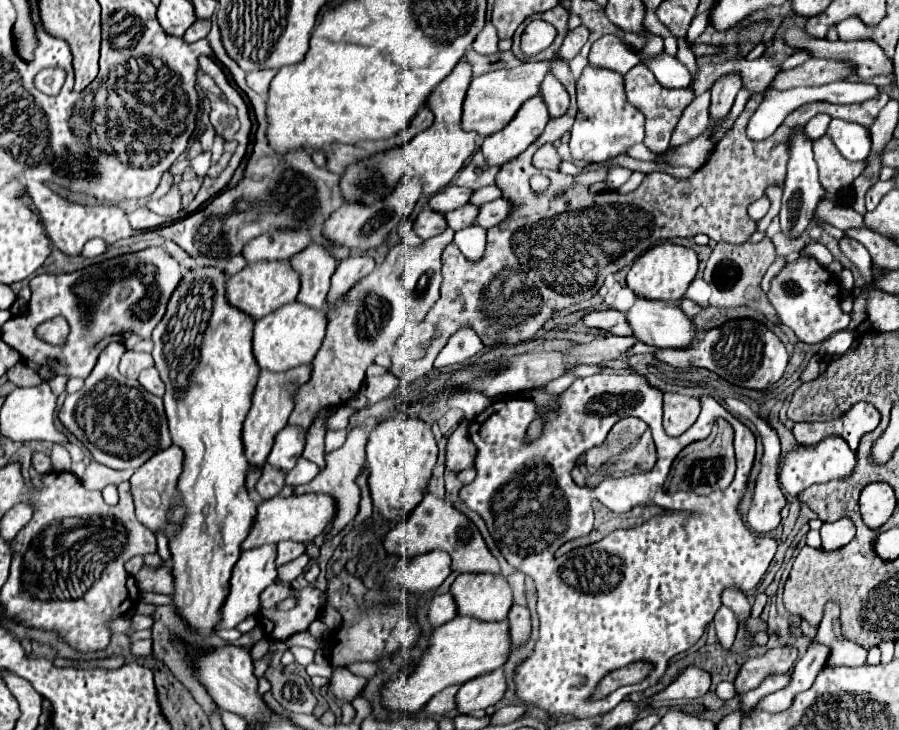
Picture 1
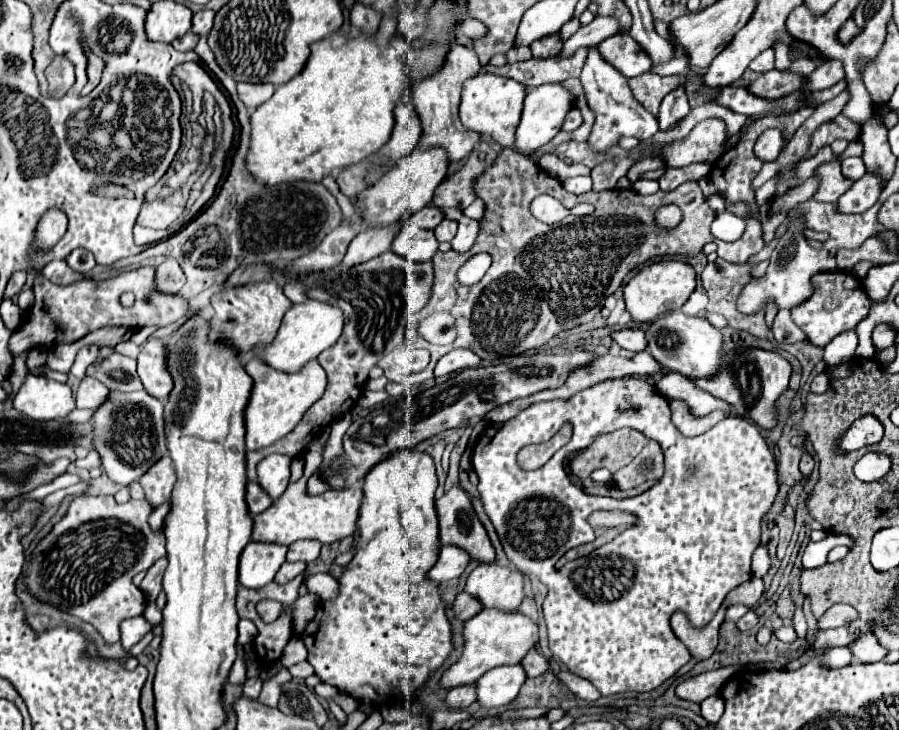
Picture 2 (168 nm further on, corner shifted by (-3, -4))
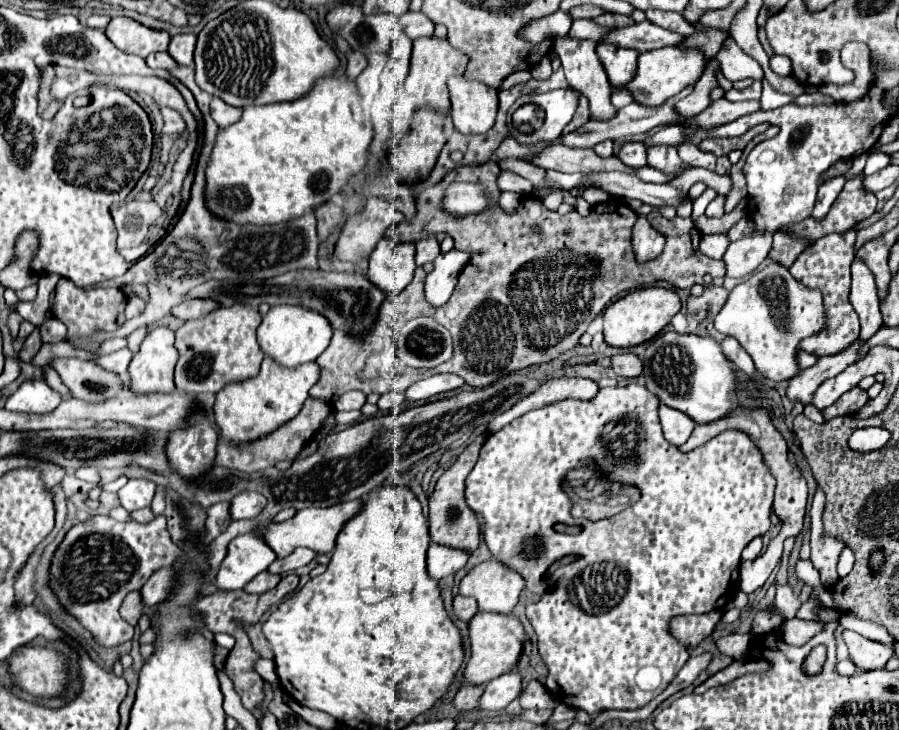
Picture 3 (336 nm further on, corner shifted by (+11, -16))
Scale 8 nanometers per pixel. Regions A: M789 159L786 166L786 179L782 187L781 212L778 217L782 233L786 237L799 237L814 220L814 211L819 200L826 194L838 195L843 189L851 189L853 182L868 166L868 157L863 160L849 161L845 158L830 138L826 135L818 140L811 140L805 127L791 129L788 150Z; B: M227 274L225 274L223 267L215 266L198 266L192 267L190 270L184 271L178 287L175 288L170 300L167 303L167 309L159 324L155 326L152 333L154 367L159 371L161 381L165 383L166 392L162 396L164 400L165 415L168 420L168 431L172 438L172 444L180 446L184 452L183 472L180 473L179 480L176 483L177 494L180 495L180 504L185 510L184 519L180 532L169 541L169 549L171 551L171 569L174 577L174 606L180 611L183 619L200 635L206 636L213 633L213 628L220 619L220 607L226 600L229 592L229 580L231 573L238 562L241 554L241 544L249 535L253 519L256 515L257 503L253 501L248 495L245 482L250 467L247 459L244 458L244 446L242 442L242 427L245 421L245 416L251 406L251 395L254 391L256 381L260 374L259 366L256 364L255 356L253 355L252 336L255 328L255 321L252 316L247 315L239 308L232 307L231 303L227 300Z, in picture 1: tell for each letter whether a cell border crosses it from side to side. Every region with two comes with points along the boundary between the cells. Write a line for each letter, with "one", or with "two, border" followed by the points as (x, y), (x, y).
A: two, border (814, 141), (811, 148), (813, 159), (817, 166), (817, 179), (828, 193)
B: one

